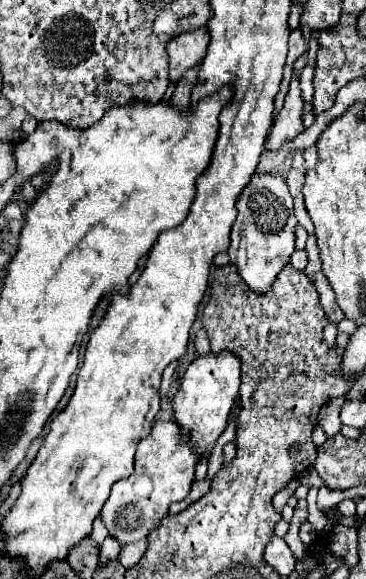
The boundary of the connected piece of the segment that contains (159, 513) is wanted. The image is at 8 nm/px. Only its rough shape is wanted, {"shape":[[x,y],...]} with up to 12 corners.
{"shape":[[155,422],[101,514],[121,544],[189,494],[199,452]]}

